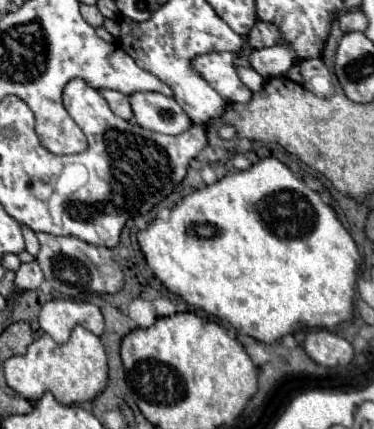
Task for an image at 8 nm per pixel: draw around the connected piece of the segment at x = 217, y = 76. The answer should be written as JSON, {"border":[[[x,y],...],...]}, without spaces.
{"border":[[[213,51],[193,61],[197,73],[203,75],[203,79],[207,79],[207,83],[211,83],[227,103],[247,103],[247,99],[251,99],[251,91],[235,73],[235,59],[239,55],[239,51]]]}

